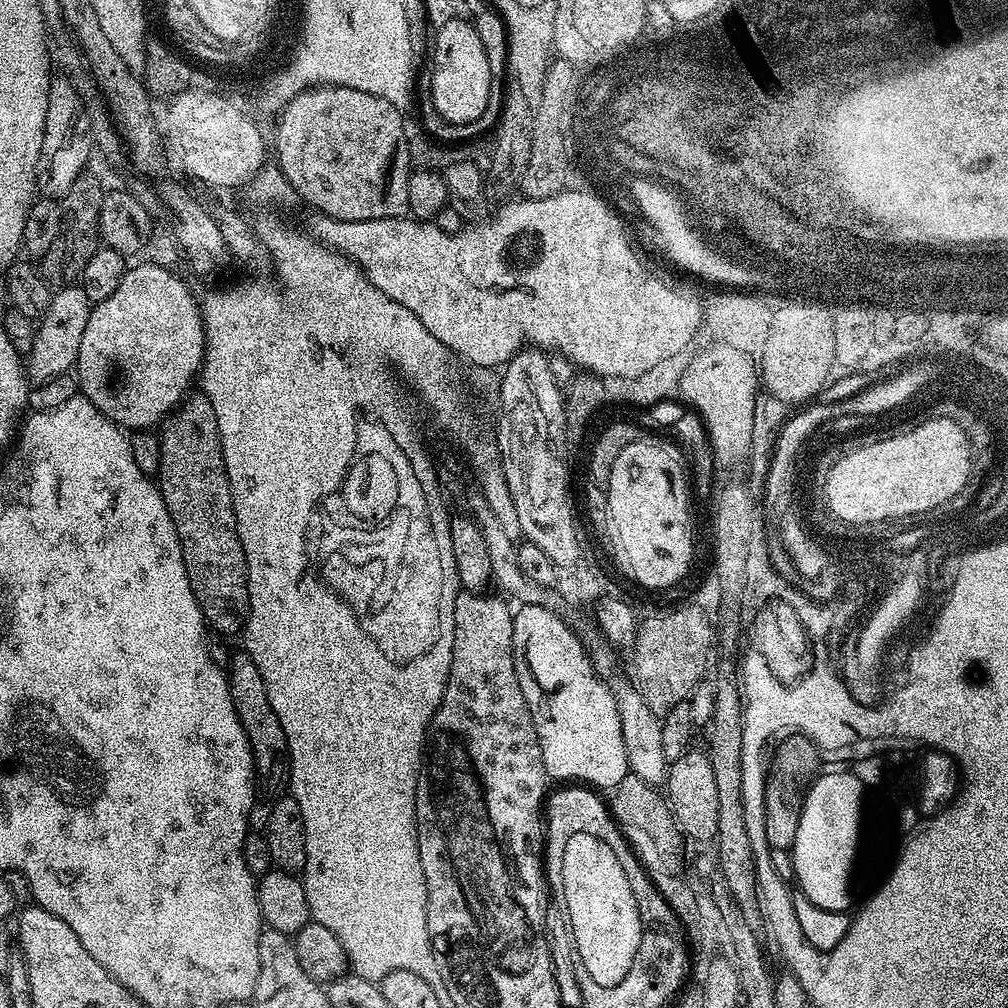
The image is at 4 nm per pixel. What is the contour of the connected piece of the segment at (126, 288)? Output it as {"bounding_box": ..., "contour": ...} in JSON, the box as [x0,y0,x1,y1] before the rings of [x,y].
{"bounding_box":[74,262,204,430],"contour":[[[154,262],[149,268],[137,269],[132,266],[127,269],[118,282],[118,290],[110,294],[110,298],[97,300],[92,305],[92,313],[86,322],[86,330],[82,333],[82,346],[78,346],[78,358],[74,369],[75,379],[78,381],[79,391],[94,407],[98,409],[106,419],[124,430],[152,430],[167,417],[176,411],[178,405],[189,395],[192,380],[200,375],[200,369],[204,367],[204,319],[200,317],[200,304],[192,297],[192,292],[171,272],[168,268],[163,268],[163,263]]]}

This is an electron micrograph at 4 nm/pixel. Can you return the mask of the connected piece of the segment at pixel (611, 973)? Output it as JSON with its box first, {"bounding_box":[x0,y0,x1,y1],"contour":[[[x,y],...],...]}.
{"bounding_box":[560,834,642,986],"contour":[[[575,834],[566,843],[563,851],[562,880],[560,892],[564,896],[564,908],[568,911],[568,924],[572,927],[572,940],[576,943],[574,955],[582,960],[585,972],[598,982],[599,986],[617,986],[634,964],[634,954],[642,938],[642,922],[638,920],[639,910],[634,893],[626,882],[625,871],[612,850],[594,834]]]}

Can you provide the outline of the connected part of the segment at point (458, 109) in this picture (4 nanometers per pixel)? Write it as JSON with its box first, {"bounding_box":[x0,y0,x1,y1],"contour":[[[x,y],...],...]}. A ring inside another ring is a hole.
{"bounding_box":[431,20,493,123],"contour":[[[451,20],[435,29],[436,37],[432,40],[432,85],[431,98],[438,114],[448,123],[468,123],[482,118],[482,110],[486,110],[487,98],[490,96],[493,74],[490,62],[486,58],[486,46],[482,46],[482,38],[478,38],[475,25],[466,20]]]}

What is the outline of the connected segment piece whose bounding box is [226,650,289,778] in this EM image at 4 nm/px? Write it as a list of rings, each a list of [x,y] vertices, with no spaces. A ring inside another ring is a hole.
[[[243,650],[233,651],[226,667],[226,675],[238,722],[242,722],[242,730],[246,730],[246,738],[252,747],[256,776],[280,776],[283,772],[285,775],[289,767],[286,734],[282,730],[282,722],[278,722],[278,714],[274,714],[274,706],[270,706],[270,698],[266,698],[266,682],[262,682],[262,674],[258,674],[254,658],[250,658],[250,654]]]

